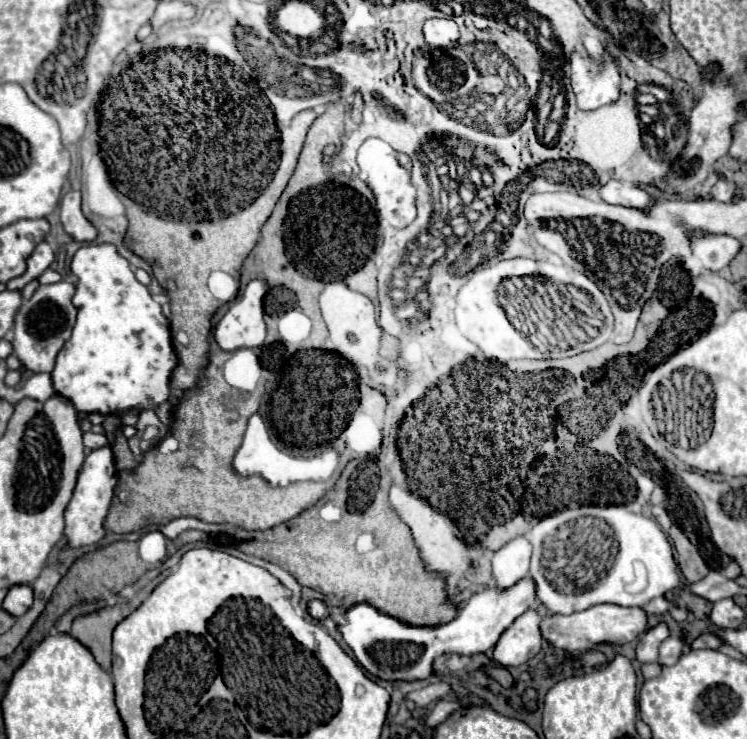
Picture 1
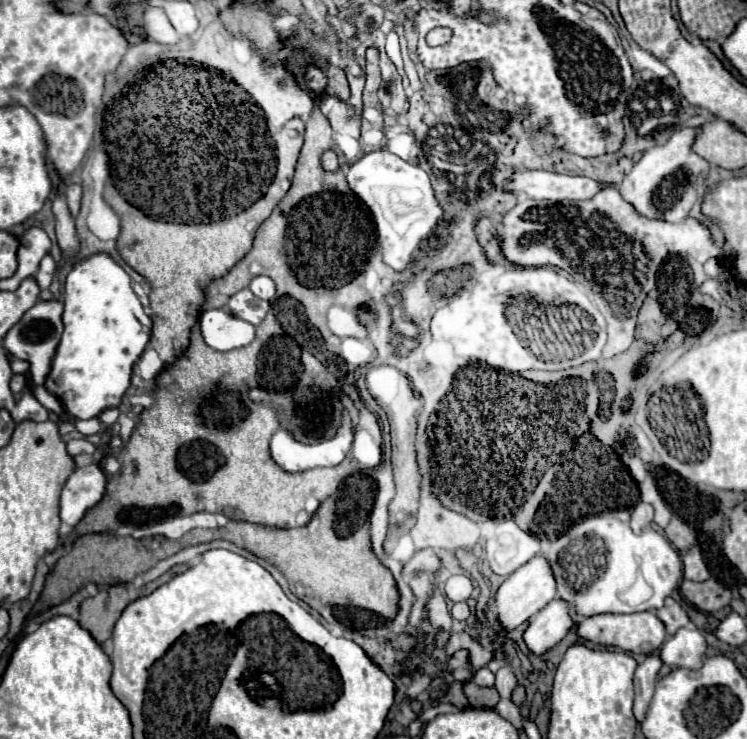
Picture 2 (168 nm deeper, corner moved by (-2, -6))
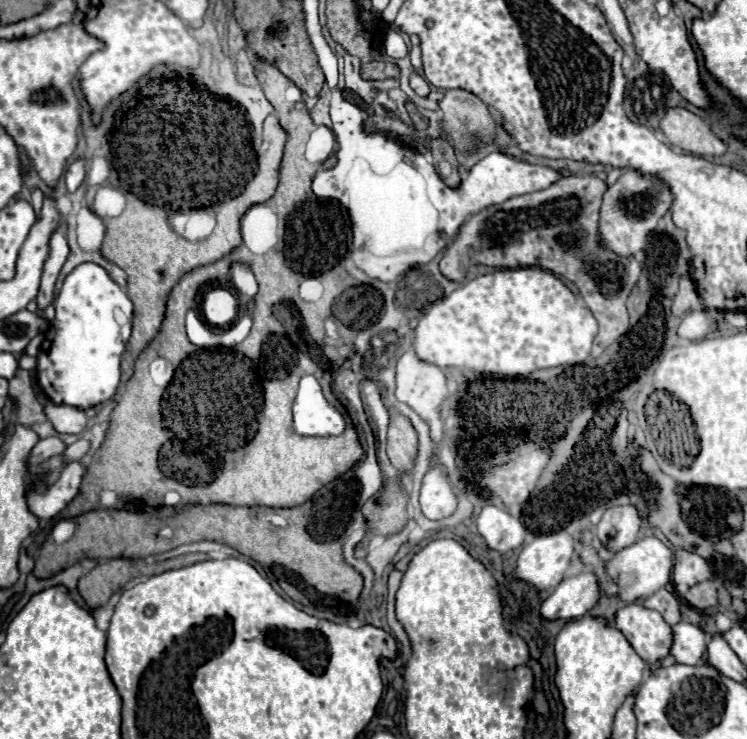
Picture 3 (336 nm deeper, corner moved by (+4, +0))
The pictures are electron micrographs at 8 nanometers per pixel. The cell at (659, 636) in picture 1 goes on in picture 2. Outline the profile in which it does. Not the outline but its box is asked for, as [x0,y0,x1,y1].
[634,655,662,721]

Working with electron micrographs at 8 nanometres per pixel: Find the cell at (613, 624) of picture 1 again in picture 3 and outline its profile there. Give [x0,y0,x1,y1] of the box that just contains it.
[614,603,672,665]

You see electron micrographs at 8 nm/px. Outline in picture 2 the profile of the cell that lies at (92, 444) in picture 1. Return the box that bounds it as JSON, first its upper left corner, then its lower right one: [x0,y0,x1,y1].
[68,439,96,455]

